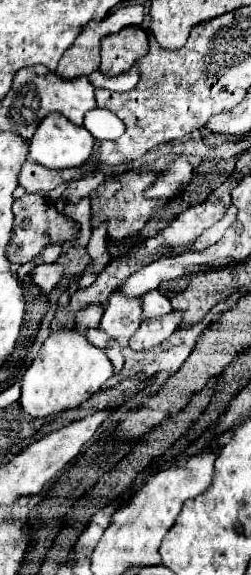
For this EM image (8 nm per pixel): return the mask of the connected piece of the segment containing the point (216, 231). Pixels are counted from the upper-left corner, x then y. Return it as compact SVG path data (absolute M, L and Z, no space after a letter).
M231 207L229 209L229 215L223 219L223 221L219 221L219 223L215 223L211 229L207 229L193 245L191 245L191 249L205 249L205 247L209 247L209 245L213 245L213 243L217 243L221 237L223 237L223 233L225 233L225 229L233 223L233 219L235 219L235 209Z

